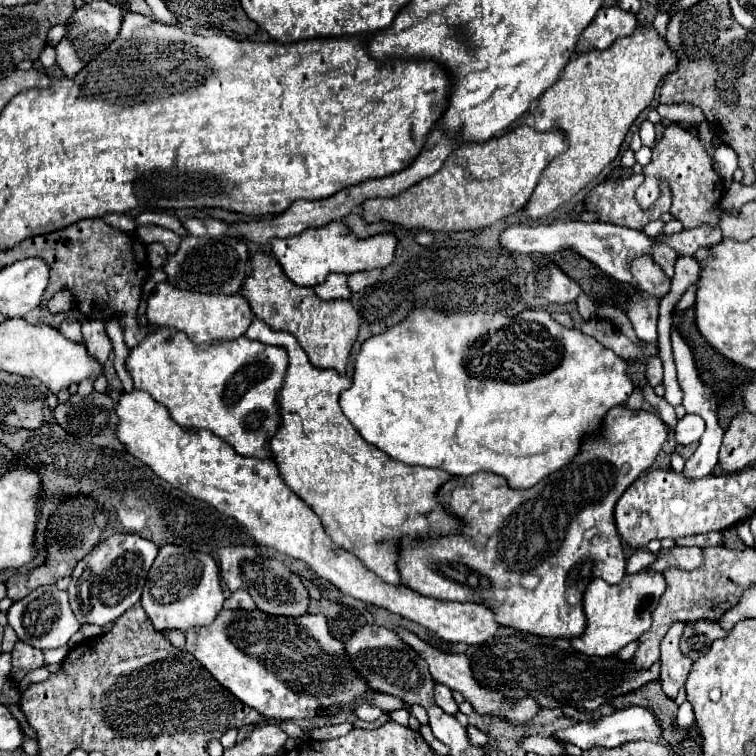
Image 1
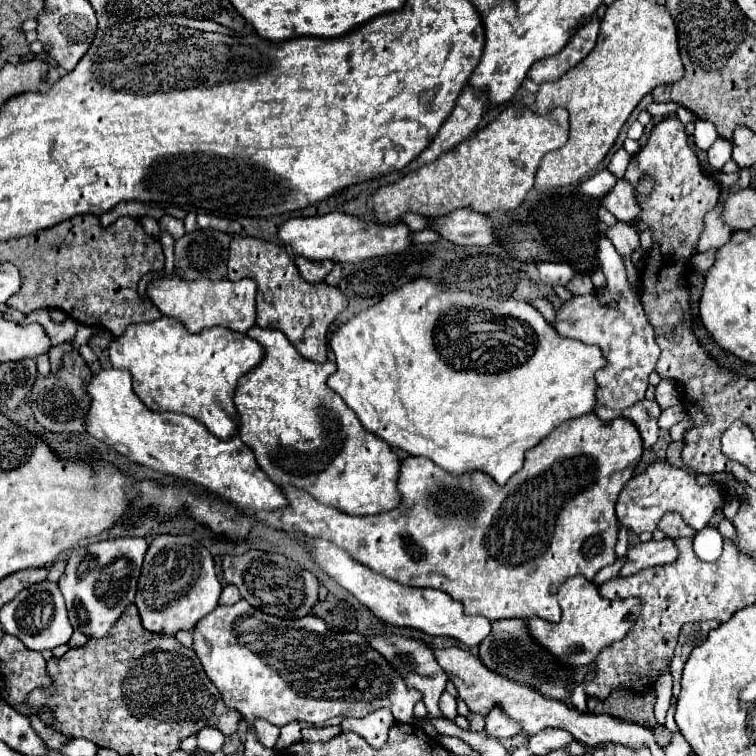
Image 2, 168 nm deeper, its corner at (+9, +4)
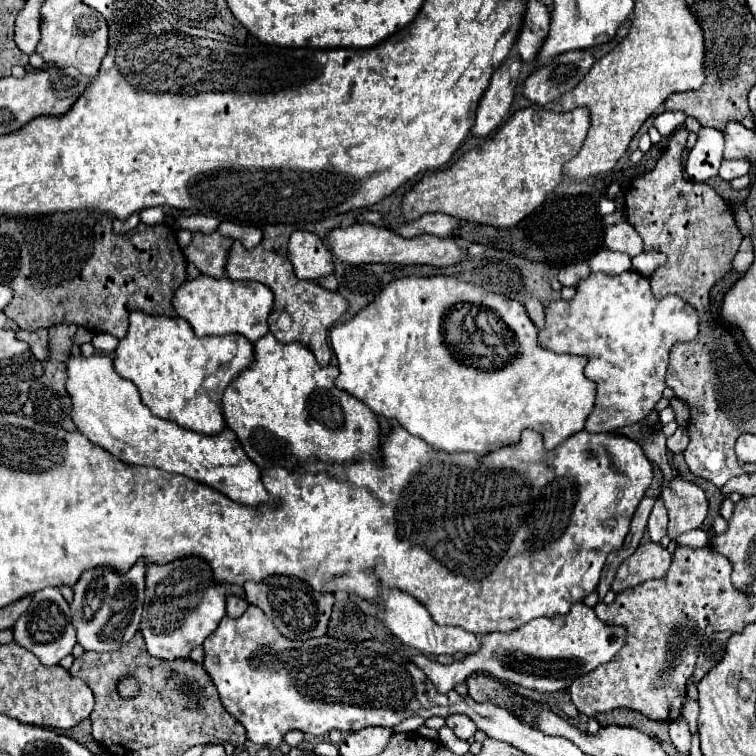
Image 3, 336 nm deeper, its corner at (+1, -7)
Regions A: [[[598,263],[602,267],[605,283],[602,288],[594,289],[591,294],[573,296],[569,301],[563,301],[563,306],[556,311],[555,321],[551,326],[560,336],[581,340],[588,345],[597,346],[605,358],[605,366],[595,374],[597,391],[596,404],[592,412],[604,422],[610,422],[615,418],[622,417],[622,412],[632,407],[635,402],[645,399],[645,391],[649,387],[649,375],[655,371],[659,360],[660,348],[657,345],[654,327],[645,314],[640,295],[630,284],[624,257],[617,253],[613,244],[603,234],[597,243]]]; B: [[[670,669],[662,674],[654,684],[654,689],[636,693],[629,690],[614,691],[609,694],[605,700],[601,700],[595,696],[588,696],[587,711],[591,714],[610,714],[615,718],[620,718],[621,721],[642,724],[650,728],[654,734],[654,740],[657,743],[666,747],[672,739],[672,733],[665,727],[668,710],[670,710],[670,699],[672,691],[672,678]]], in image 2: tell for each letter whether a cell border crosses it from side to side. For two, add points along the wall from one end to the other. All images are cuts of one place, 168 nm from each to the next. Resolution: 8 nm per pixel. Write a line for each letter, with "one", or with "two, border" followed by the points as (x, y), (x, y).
A: one
B: two, border (654, 689), (653, 715), (663, 725)

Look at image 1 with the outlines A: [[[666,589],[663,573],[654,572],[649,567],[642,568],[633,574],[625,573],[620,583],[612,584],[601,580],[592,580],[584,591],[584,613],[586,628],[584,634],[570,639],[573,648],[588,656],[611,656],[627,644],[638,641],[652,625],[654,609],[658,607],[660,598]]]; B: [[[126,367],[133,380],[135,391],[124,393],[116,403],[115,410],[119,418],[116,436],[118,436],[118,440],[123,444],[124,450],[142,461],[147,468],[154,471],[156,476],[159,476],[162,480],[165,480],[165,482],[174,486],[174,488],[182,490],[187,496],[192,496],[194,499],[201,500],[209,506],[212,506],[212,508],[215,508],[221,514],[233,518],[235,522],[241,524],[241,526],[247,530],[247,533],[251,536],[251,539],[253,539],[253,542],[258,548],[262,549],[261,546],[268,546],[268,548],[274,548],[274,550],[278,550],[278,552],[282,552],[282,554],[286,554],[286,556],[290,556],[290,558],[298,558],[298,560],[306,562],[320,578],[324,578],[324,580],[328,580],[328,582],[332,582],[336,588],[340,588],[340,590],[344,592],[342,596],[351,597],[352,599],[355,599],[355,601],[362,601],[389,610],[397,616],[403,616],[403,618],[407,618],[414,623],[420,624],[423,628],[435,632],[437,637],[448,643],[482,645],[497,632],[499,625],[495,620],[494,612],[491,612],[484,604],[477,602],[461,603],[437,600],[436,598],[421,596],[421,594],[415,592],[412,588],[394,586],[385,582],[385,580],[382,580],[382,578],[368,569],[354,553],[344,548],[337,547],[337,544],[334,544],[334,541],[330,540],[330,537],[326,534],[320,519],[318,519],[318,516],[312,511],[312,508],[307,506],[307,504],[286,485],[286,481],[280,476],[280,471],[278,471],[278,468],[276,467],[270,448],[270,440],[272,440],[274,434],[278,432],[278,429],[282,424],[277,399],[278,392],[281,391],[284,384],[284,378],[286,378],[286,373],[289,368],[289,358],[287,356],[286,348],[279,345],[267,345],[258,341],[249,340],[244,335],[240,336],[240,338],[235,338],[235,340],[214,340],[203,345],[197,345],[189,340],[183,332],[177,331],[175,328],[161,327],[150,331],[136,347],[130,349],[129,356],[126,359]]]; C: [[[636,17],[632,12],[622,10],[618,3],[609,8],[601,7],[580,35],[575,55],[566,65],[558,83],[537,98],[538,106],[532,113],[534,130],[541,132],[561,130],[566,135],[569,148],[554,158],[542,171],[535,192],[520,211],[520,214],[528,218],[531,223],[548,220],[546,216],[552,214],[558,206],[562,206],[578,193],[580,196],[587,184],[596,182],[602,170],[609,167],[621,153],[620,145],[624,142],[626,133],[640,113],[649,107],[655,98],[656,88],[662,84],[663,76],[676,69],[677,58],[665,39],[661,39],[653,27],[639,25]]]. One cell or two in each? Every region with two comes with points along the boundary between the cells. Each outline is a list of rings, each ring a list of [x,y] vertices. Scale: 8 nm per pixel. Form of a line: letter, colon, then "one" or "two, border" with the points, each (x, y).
A: one
B: two, border (135, 390), (145, 391), (158, 401), (179, 425), (207, 429), (242, 455), (272, 459)
C: two, border (639, 25), (630, 35), (618, 37), (603, 49), (588, 48), (585, 51), (575, 53)

